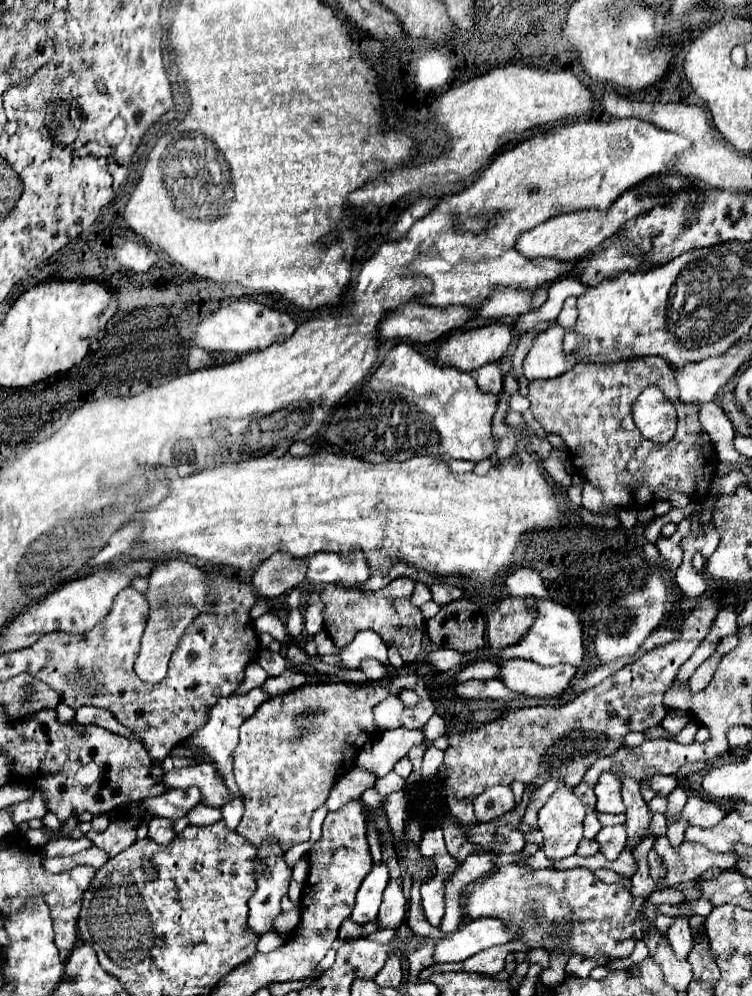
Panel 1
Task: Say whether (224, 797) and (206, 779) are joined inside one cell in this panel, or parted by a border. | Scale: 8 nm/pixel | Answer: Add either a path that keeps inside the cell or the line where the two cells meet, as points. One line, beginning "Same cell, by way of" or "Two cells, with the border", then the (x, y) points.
Same cell, by way of (214, 789)

